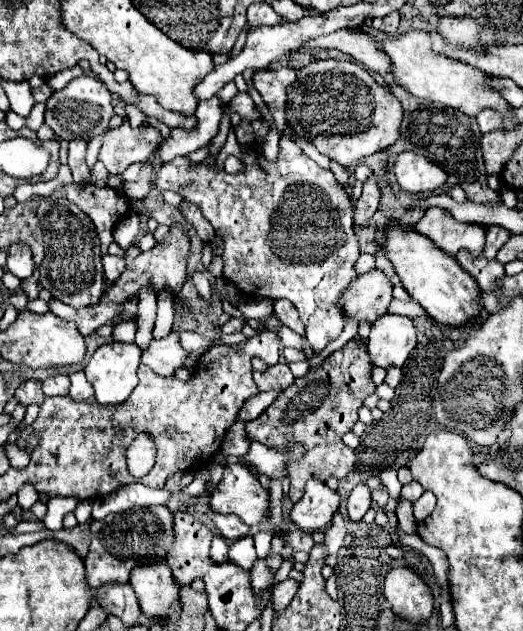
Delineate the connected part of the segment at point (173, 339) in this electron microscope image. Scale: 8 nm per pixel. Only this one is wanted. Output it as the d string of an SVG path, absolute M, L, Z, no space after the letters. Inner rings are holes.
M169 333L163 339L153 339L149 349L141 355L141 363L159 375L173 375L185 361L187 351L179 345L179 333Z

